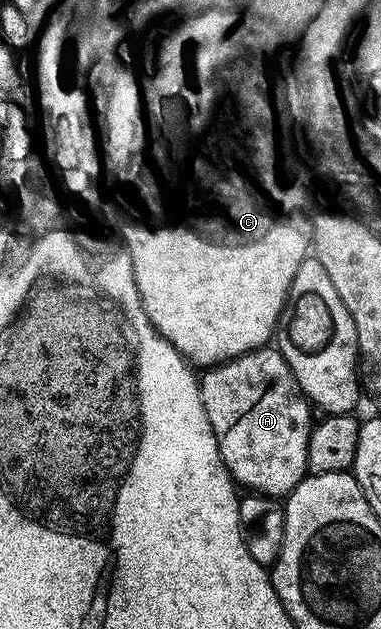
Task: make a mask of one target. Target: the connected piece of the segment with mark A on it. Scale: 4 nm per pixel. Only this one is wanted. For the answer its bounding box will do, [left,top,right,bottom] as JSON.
[200,347,310,499]

